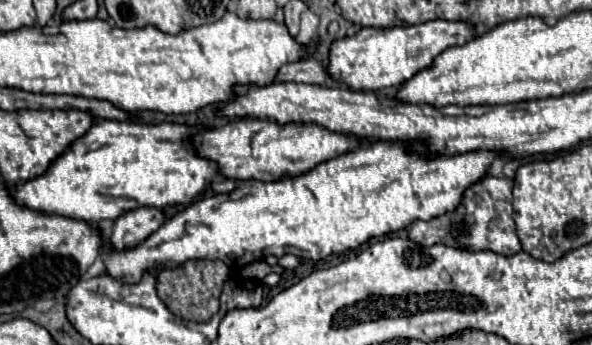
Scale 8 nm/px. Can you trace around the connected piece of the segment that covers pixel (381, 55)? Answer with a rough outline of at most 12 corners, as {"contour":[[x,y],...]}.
{"contour":[[430,20],[336,40],[328,72],[354,90],[398,88],[480,32]]}

